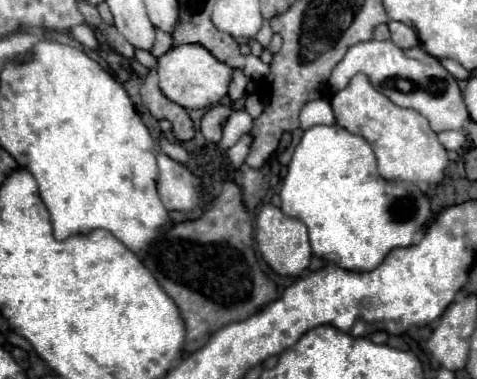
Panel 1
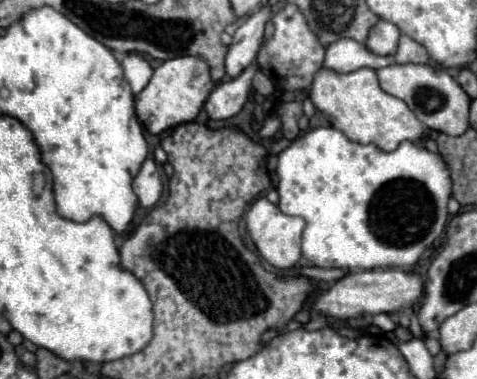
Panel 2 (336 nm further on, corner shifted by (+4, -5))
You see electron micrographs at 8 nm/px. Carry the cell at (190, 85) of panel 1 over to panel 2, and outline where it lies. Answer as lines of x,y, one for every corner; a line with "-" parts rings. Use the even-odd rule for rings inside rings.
183,55
183,57
167,59
155,69
147,87
135,95
137,117
151,135
161,135
165,131
175,129
177,125
191,123
199,115
203,107
203,99
207,99
213,87
215,83
211,81
209,65
205,59
197,55

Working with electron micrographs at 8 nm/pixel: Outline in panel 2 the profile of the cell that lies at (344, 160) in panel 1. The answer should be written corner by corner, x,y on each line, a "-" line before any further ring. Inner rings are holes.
317,127
309,129
301,137
297,137
287,149
279,153
279,163
277,163
276,175
279,177
279,209
287,215
297,215
305,219
305,229
303,229
303,257
307,257
313,265
317,267
341,267
341,269
351,269
351,271
363,271
363,269
385,269
385,267
413,267
421,253
433,245
435,239
439,239
445,231
447,225
447,201
451,197
451,173
447,163
439,153
431,153
425,149
421,143
413,141
403,141
395,151
387,153
381,151
377,145
361,145
349,141
339,129
335,127

